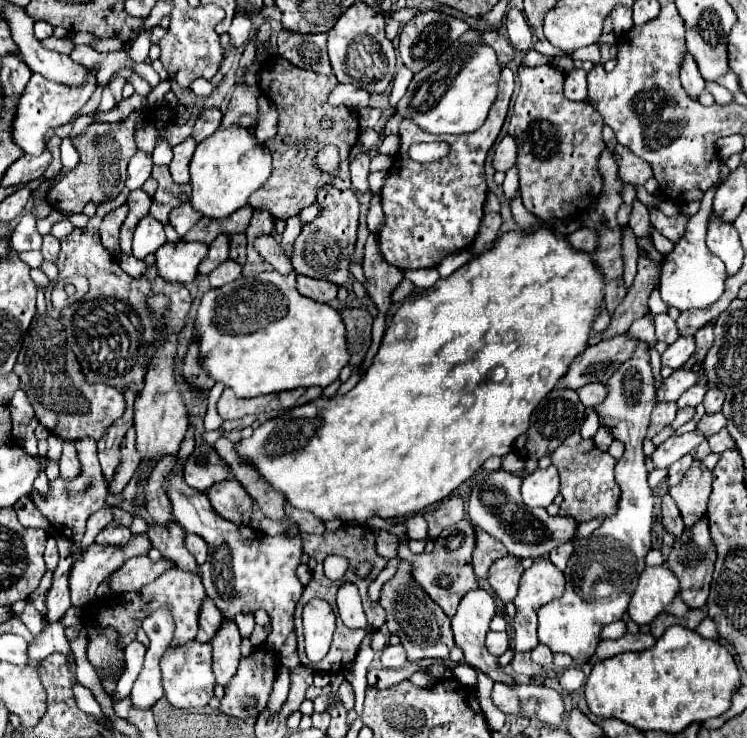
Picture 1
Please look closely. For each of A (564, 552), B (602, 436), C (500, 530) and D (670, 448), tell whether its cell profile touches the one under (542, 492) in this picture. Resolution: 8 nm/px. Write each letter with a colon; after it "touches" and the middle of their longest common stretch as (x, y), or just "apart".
A: apart
B: apart
C: touches (523, 499)
D: apart

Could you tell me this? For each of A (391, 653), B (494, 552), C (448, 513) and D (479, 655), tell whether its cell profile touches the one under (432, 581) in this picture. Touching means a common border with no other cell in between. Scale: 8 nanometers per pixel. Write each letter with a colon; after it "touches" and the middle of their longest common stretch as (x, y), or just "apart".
A: apart
B: touches (474, 553)
C: touches (448, 526)
D: touches (461, 599)

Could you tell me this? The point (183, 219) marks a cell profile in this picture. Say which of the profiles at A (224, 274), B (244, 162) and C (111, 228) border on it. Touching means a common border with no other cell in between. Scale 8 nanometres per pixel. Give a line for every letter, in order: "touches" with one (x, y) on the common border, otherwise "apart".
A: apart
B: touches (195, 210)
C: apart

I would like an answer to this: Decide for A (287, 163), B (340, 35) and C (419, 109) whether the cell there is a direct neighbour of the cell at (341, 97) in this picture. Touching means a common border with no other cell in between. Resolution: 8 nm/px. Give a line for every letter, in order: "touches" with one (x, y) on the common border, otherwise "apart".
A: touches (338, 105)
B: touches (356, 85)
C: apart

